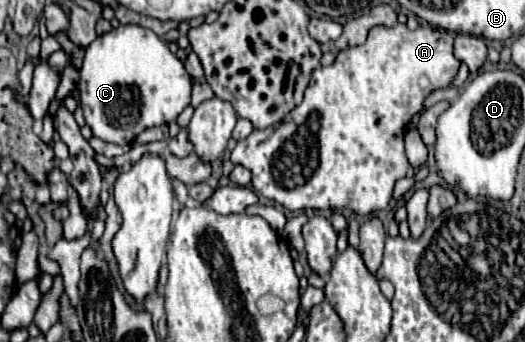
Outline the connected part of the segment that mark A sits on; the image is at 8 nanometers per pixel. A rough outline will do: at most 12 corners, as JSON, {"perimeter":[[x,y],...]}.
{"perimeter":[[372,27],[232,163],[290,211],[386,209],[454,35]]}

